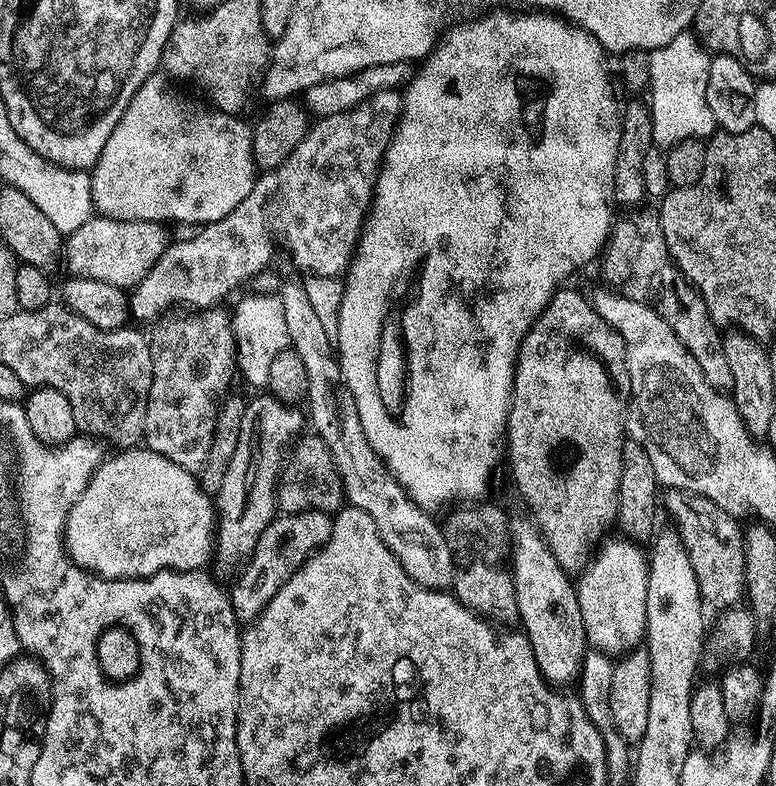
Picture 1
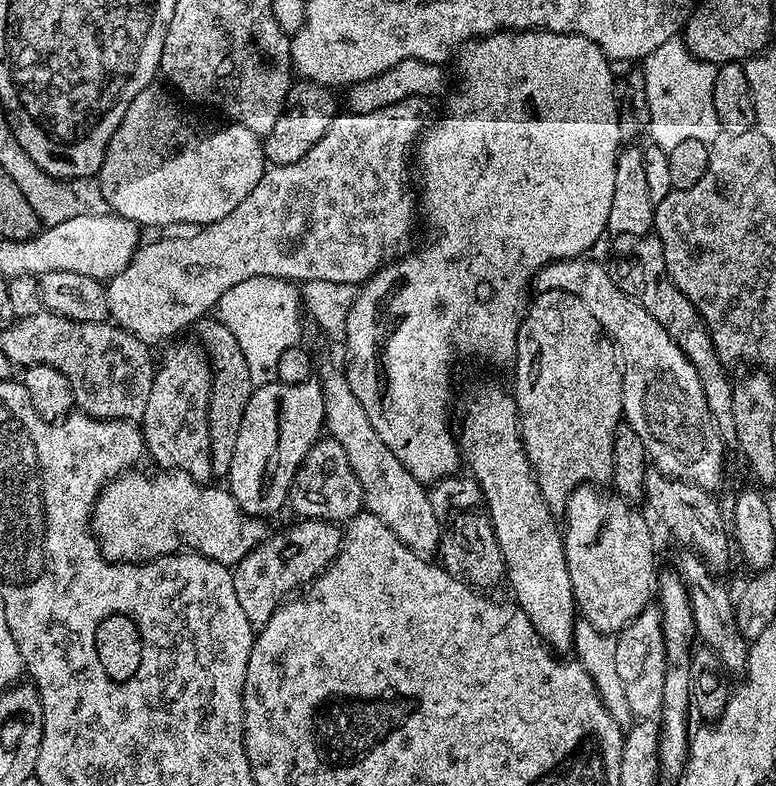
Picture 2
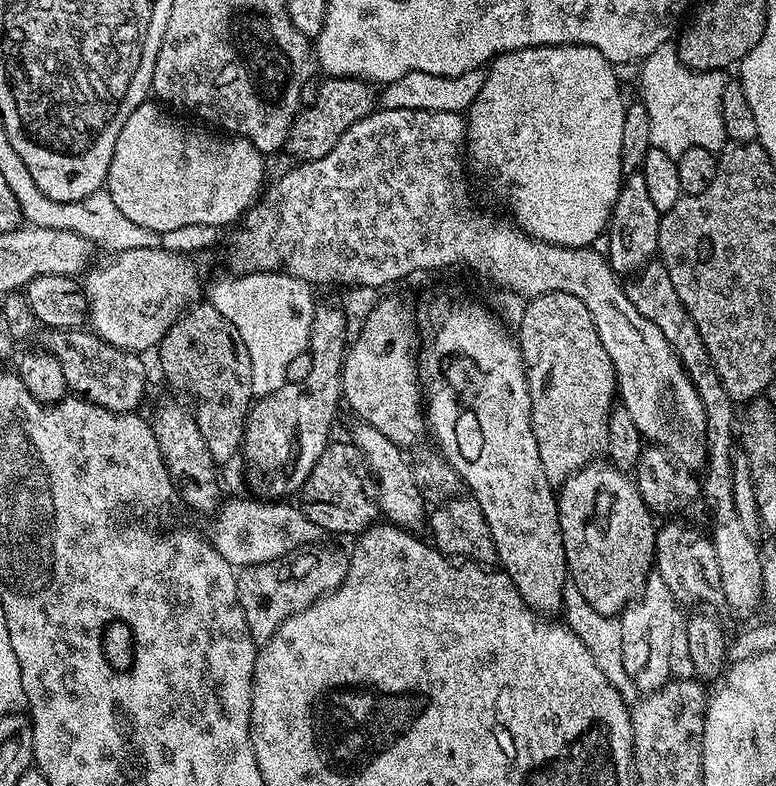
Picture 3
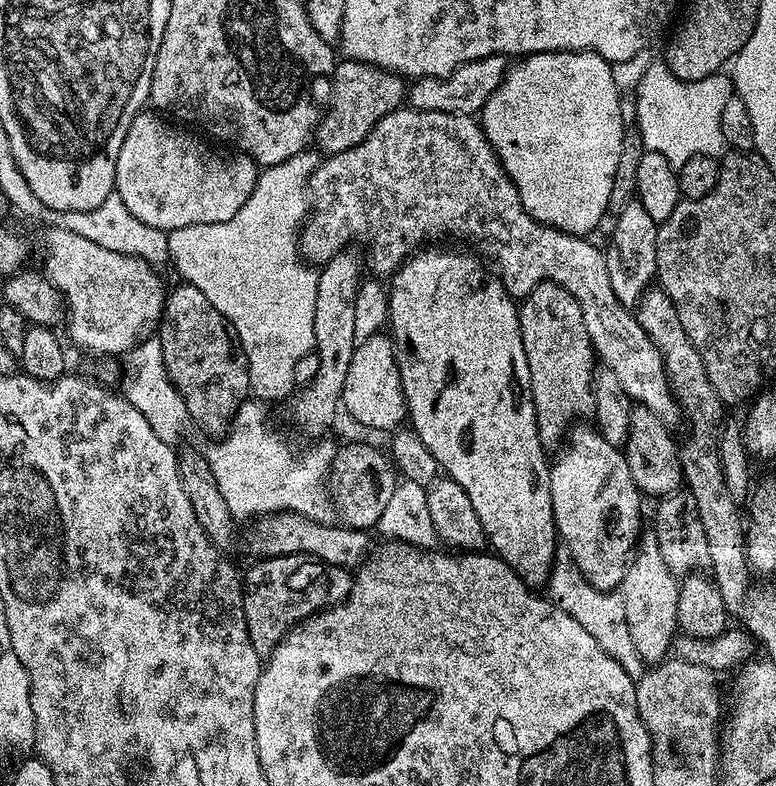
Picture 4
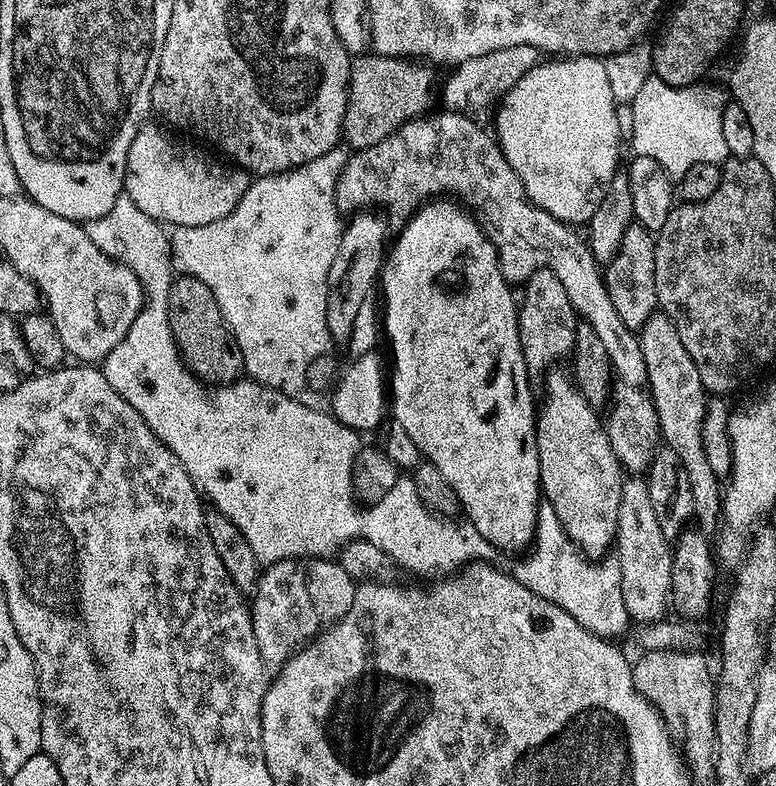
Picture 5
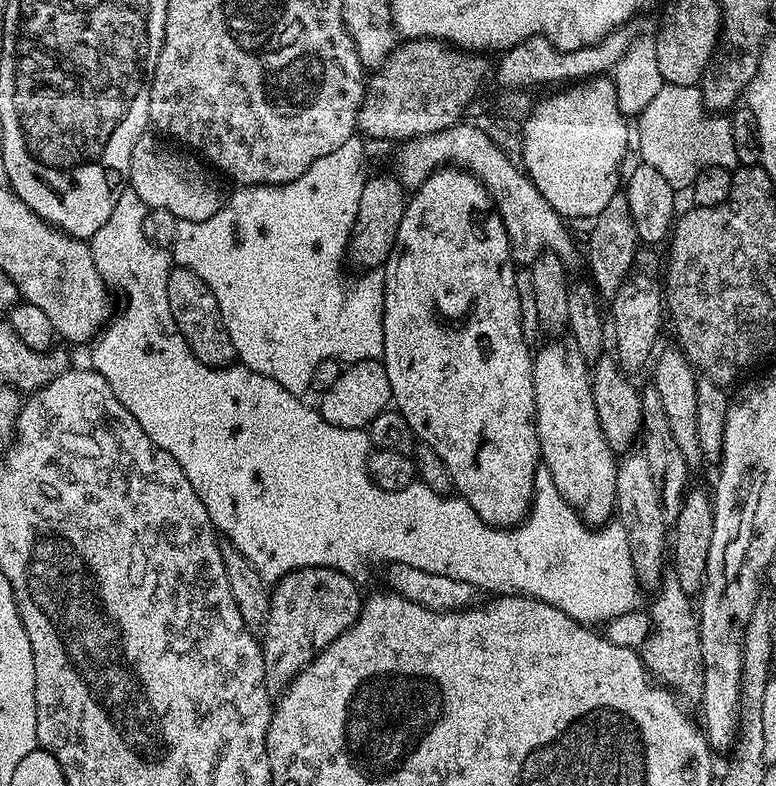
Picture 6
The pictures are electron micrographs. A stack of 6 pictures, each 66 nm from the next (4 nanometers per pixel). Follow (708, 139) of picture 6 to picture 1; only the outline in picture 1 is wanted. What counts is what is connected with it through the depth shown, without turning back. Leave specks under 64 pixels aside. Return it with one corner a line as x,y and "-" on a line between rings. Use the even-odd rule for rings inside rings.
691,31
670,38
666,46
651,49
649,89
653,145
667,150
683,140
708,138
717,131
714,114
706,103
706,78
712,56

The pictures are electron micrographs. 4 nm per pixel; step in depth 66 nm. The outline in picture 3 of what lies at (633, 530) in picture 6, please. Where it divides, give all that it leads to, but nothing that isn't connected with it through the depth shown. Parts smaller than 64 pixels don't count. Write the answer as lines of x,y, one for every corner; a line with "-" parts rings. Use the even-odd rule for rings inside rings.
657,574
649,575
635,600
620,613
622,626
622,666
632,679
633,689
652,692
667,684
672,672
672,643
676,640
678,598

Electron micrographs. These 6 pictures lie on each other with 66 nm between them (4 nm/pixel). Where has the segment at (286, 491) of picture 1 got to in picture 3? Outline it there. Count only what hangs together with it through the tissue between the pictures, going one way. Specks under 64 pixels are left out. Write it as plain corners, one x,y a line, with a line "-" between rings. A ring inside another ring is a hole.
330,442
326,450
322,450
322,458
314,462
314,470
310,470
298,493
298,504
306,518
310,518
310,522
314,522
325,533
337,532
349,538
363,532
369,524
377,523
381,515
379,499
370,495
368,463
364,461
360,449
350,442

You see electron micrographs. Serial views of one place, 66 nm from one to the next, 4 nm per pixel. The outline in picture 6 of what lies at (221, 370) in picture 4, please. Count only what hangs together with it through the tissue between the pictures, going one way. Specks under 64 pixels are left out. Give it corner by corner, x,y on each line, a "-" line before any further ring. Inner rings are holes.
173,267
168,273
166,298
170,302
170,314
176,329
184,335
190,350
203,364
208,364
211,368
227,368
237,359
234,342
230,342
230,334
224,329
218,302
196,269

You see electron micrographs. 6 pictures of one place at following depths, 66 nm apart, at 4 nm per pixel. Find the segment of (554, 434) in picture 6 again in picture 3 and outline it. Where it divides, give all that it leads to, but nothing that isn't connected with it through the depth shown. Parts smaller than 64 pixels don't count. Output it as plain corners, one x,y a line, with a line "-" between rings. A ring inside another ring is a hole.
600,458
593,460
592,463
586,465
582,470
578,470
570,478
566,478
563,484
559,485
556,505
560,515
562,542
566,550
566,562
568,563
568,575
571,583
575,584
577,590
582,594
582,598
586,598
586,602
590,602
590,606
594,606
594,610
598,610
598,614
619,617
620,613
636,599
640,589
644,586
645,580
648,579
654,568
653,556
655,554
655,538
658,524
652,521
654,519
652,509
646,506
642,494
636,489
635,479
625,469
615,468
611,462
605,462

